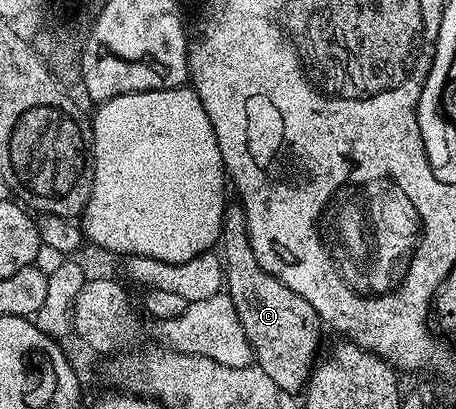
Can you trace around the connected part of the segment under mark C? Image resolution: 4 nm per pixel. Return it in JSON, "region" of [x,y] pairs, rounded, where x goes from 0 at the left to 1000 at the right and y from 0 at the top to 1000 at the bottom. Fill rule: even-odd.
{"region":[[[529,501],[498,504],[487,533],[482,577],[485,631],[491,636],[491,711],[518,746],[518,775],[535,795],[539,831],[557,856],[557,888],[572,907],[588,912],[614,951],[654,961],[671,944],[684,900],[691,895],[689,866],[706,829],[711,787],[675,736],[658,716],[640,716],[632,697],[605,687],[561,638],[544,579],[544,540]]]}

